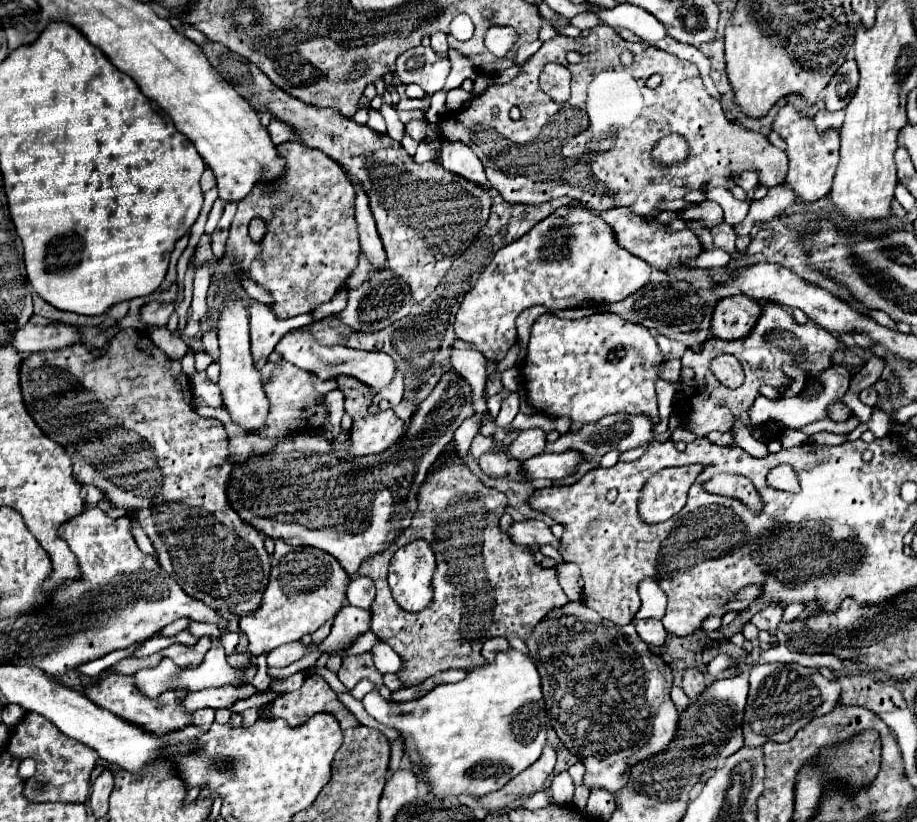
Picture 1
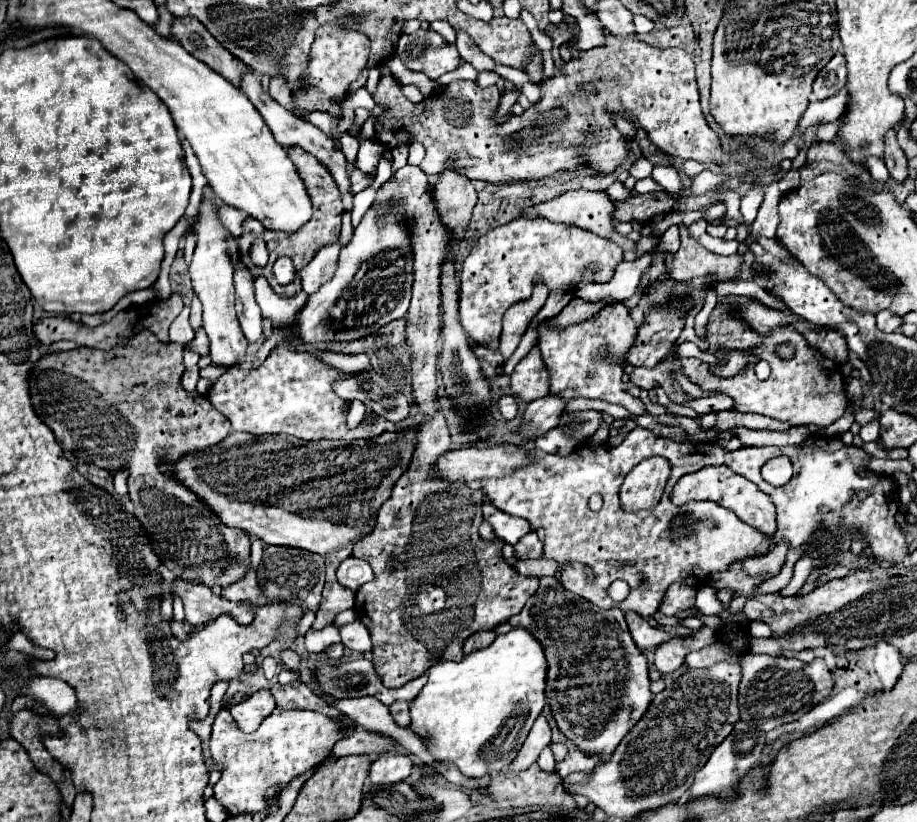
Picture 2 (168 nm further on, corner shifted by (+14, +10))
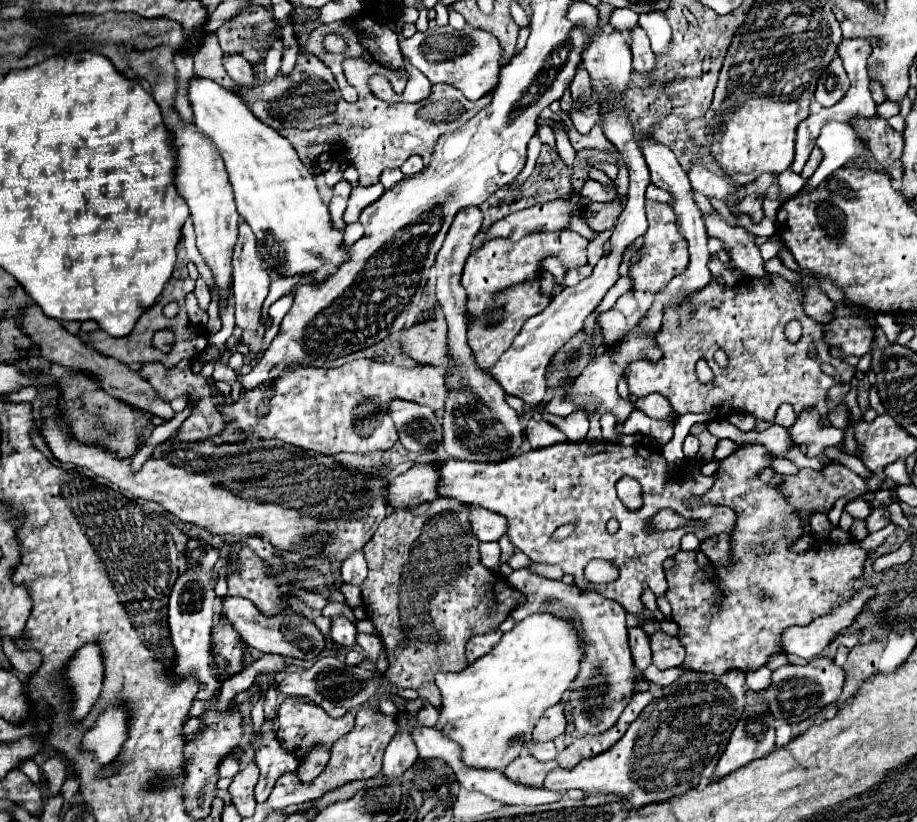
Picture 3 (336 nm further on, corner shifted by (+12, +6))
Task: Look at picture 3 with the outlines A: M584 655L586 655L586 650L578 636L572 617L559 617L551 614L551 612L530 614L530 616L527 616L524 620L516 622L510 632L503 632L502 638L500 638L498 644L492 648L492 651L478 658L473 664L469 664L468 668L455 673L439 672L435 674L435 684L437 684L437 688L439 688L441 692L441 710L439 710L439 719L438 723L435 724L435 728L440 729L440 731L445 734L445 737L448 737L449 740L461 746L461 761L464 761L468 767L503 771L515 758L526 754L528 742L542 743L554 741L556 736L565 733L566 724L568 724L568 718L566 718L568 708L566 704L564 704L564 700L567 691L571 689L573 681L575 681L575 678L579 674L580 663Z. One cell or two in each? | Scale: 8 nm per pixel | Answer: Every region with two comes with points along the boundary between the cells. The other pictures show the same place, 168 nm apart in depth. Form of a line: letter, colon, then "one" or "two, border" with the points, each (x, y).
A: two, border (563, 702), (551, 705), (539, 717), (532, 728), (531, 740)

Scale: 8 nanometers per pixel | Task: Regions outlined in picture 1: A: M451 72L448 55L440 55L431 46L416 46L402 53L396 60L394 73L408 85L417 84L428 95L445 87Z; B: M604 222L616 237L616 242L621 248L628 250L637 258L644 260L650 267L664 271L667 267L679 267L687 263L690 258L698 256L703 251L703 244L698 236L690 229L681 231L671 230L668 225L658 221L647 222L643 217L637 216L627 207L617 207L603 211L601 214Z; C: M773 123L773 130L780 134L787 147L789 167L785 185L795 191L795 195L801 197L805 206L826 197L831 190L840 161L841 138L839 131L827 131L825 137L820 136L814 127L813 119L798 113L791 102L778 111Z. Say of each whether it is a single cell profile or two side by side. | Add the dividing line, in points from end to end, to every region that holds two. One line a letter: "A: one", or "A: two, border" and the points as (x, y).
A: one
B: one
C: one

